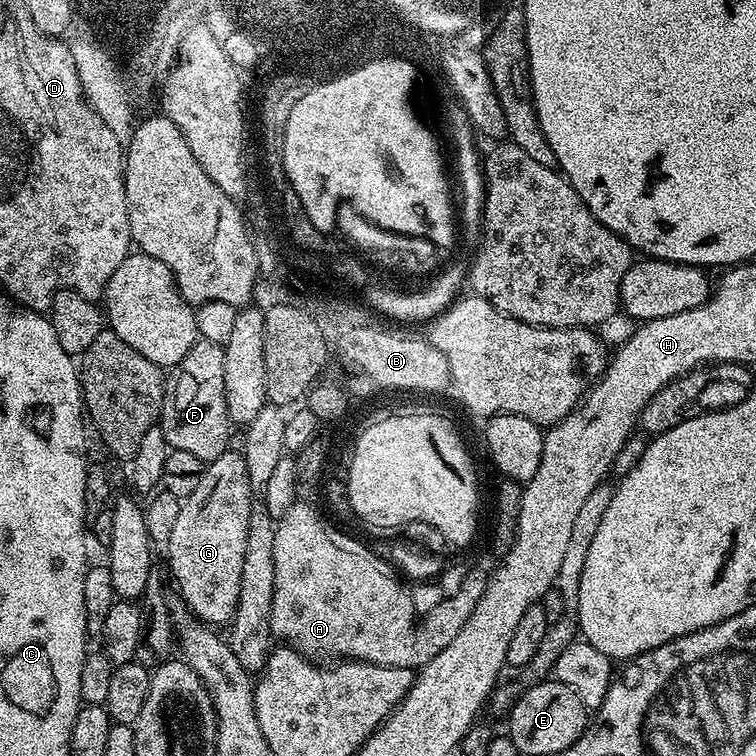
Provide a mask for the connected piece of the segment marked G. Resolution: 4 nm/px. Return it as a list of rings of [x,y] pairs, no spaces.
[[[239,451],[223,452],[217,460],[211,461],[202,474],[194,494],[183,497],[178,519],[166,545],[168,568],[172,571],[170,580],[176,583],[179,599],[191,610],[193,616],[209,626],[227,625],[236,613],[238,594],[242,582],[242,558],[246,558],[246,534],[252,513],[252,487],[246,474],[246,462]]]

